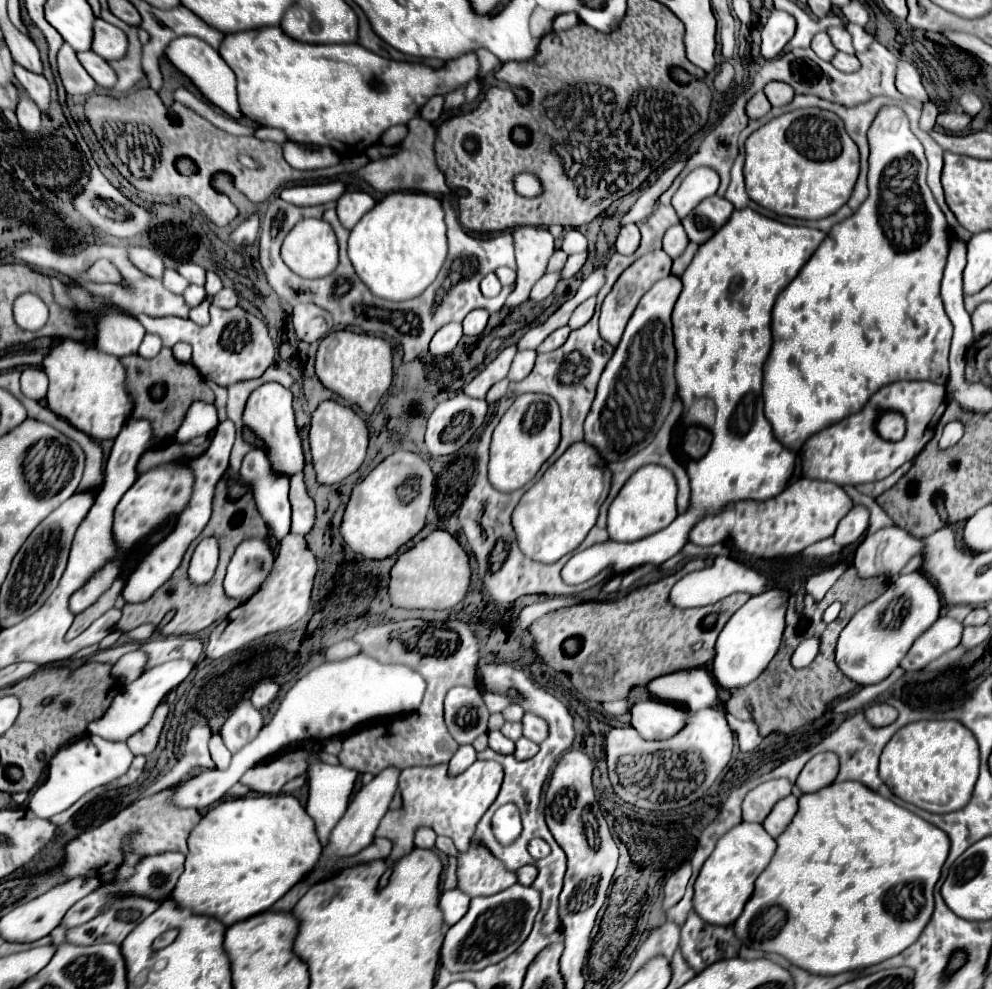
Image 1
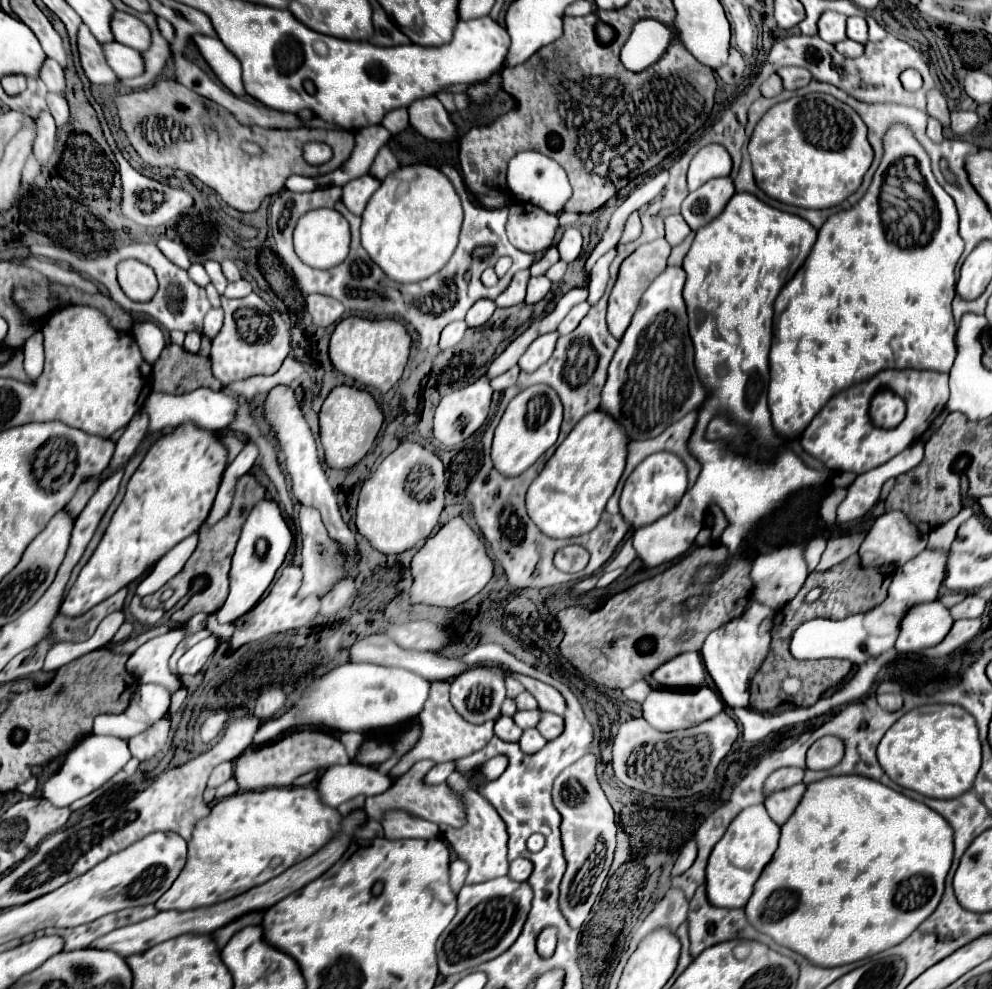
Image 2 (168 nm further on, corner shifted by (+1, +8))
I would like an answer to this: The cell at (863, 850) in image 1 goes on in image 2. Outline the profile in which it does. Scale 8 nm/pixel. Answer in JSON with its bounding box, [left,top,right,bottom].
[745,775,953,967]

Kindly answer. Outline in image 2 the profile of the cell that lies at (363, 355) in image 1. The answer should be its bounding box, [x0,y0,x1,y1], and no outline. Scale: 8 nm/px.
[329,317,411,393]

